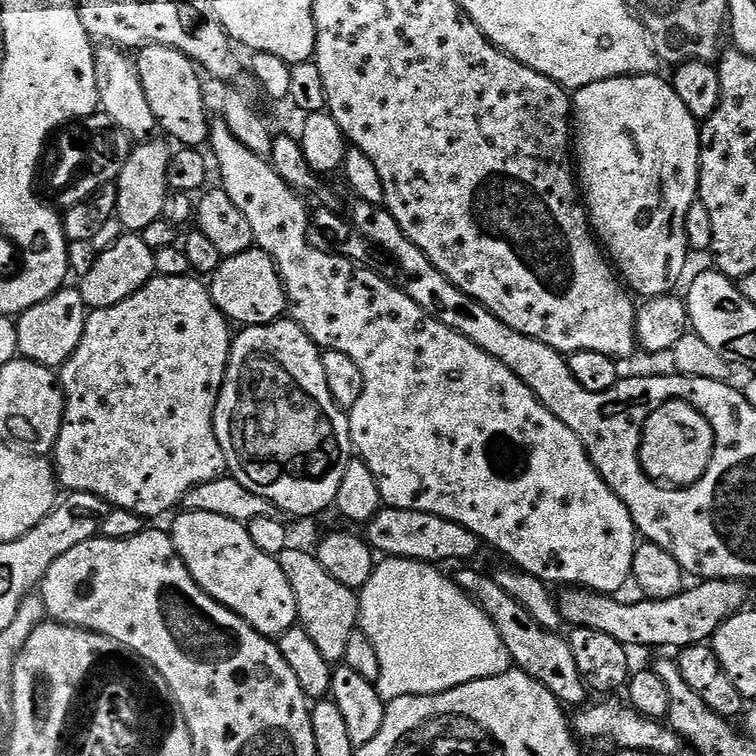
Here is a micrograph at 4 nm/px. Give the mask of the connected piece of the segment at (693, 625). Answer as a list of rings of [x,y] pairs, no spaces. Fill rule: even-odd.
[[[701,579],[696,585],[677,594],[674,598],[665,600],[650,600],[640,598],[637,604],[623,604],[616,600],[615,595],[603,592],[593,592],[590,588],[568,586],[558,596],[560,605],[560,619],[565,625],[572,628],[589,628],[602,630],[602,634],[610,634],[619,644],[636,648],[673,648],[679,650],[689,648],[691,644],[703,644],[711,641],[712,635],[720,628],[720,623],[728,620],[735,612],[741,611],[748,600],[749,585],[742,580],[705,580]]]

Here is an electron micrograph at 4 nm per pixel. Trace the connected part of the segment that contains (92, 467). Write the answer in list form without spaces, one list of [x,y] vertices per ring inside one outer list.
[[[192,274],[182,277],[155,275],[149,284],[142,286],[142,290],[126,298],[126,302],[118,302],[118,306],[89,311],[88,321],[82,330],[82,342],[78,342],[78,350],[74,350],[74,354],[58,372],[58,383],[64,392],[64,421],[54,449],[54,457],[56,456],[54,467],[59,487],[68,488],[69,493],[94,494],[102,498],[105,505],[112,508],[130,510],[139,516],[151,518],[170,511],[175,504],[177,507],[183,501],[184,495],[194,486],[225,475],[228,463],[216,437],[216,407],[224,385],[224,375],[228,369],[228,355],[232,353],[233,339],[234,332],[230,327],[230,321],[220,313],[218,306],[212,300],[209,285]]]

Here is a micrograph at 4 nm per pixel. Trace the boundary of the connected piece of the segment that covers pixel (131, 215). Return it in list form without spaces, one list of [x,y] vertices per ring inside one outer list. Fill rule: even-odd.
[[[149,139],[133,147],[126,166],[122,166],[116,185],[116,215],[115,219],[132,234],[142,234],[150,222],[161,219],[164,214],[164,203],[170,191],[168,185],[168,168],[173,167],[173,149],[163,144],[163,139]]]

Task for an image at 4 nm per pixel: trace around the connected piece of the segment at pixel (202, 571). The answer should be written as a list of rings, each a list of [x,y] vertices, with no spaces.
[[[181,511],[179,515],[172,528],[170,527],[176,555],[182,558],[186,570],[190,570],[194,582],[198,582],[198,586],[207,596],[214,598],[231,612],[237,612],[251,628],[269,638],[278,638],[283,632],[294,627],[298,620],[296,599],[280,561],[254,546],[254,538],[250,538],[247,527],[241,521],[205,512]]]

